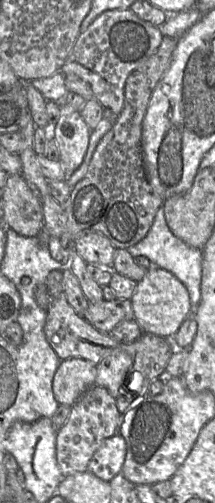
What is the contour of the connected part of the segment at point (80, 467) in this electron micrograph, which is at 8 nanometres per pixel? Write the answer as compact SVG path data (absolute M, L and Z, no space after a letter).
M102 386L90 387L77 399L56 436L57 464L63 477L88 470L89 462L102 442L118 432L122 415L116 406L116 399Z

